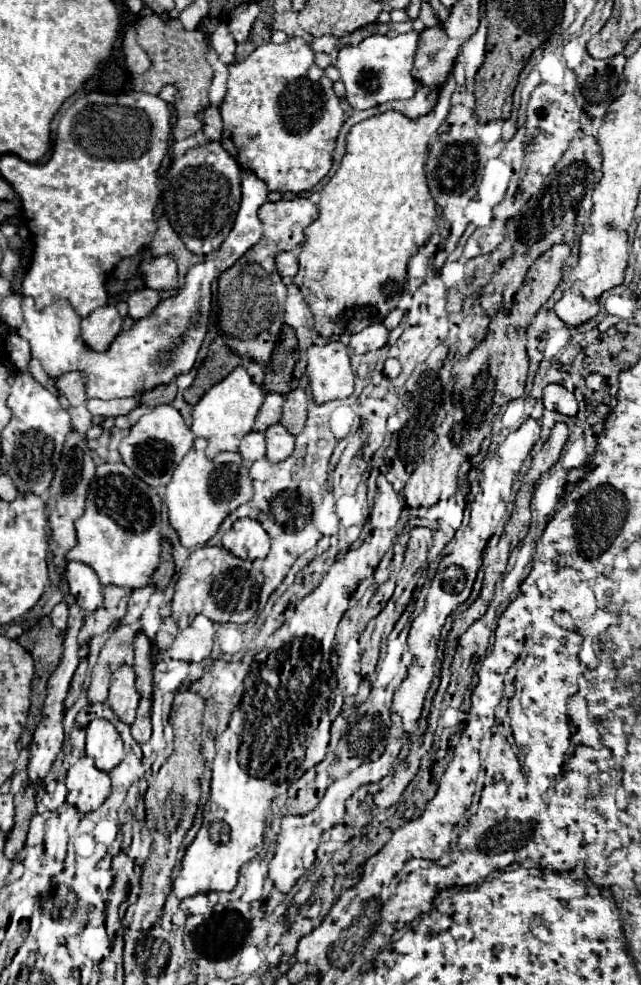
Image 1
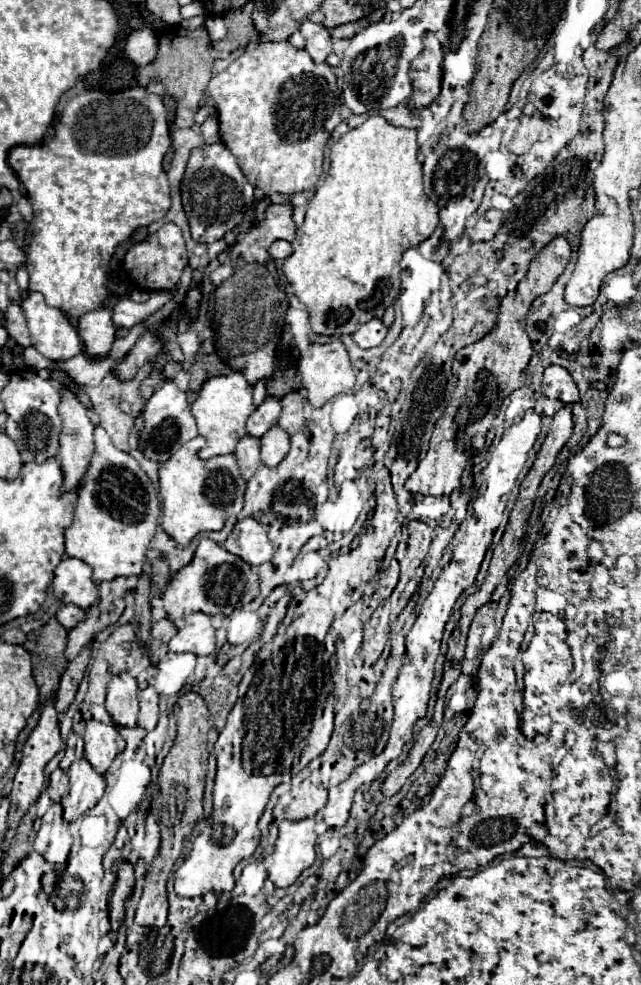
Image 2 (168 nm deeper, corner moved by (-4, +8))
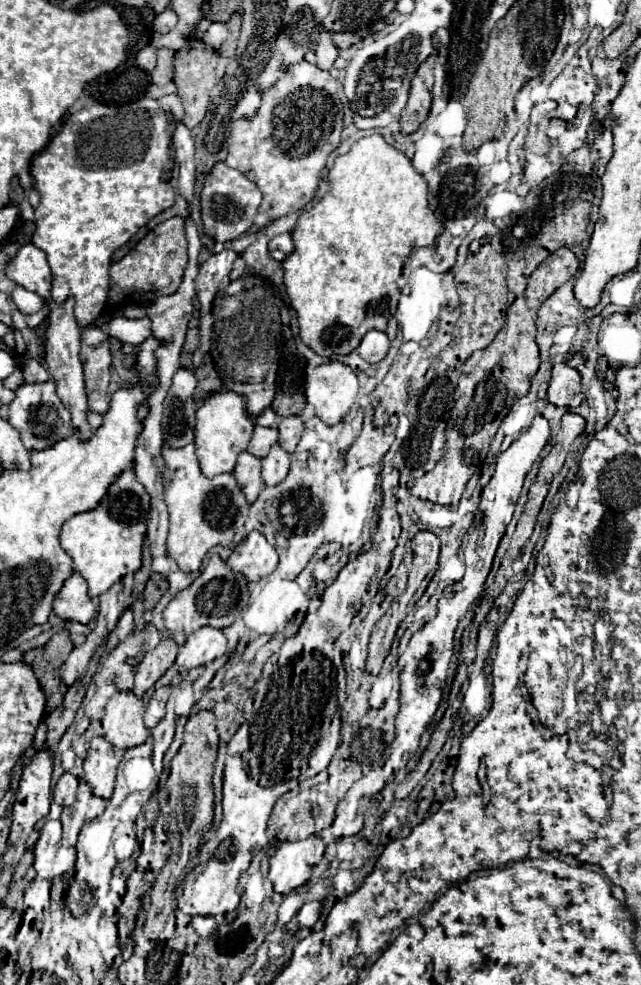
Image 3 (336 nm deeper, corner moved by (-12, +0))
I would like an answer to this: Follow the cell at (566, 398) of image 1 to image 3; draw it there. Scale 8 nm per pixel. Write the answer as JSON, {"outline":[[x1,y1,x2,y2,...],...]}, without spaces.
{"outline":[[554,365,552,381,548,387,548,401,556,407,574,409,582,403,584,395,580,389,580,373,568,365]]}

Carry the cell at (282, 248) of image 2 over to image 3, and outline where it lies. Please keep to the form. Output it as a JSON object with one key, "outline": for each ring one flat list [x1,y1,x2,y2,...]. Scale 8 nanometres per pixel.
{"outline":[[278,235,274,237,270,243,268,243,268,249,270,249,270,255,276,259,276,261,284,261,288,255,292,255,294,251,294,243,292,243,292,237,290,235]]}

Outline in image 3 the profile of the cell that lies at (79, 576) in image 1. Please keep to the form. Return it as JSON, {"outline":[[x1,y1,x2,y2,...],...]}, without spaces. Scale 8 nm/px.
{"outline":[[72,573,64,581,54,599,54,613,66,621,78,623,90,623,90,619,96,615,96,605,88,595,88,585,80,573]]}

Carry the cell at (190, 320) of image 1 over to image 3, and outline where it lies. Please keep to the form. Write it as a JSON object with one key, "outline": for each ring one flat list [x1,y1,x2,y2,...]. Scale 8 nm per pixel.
{"outline":[[16,285,14,293,12,293,12,301,16,303,16,307,24,313,24,315,30,315,30,313,38,313,42,309,42,301,36,293,24,289,22,285]]}

